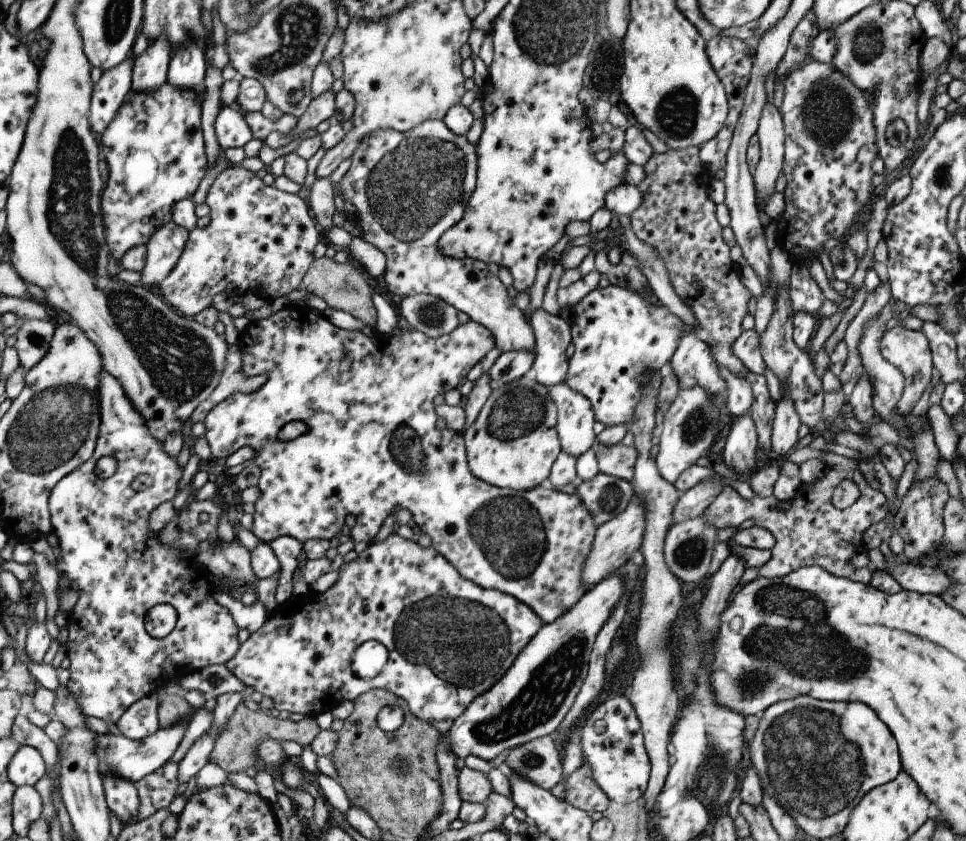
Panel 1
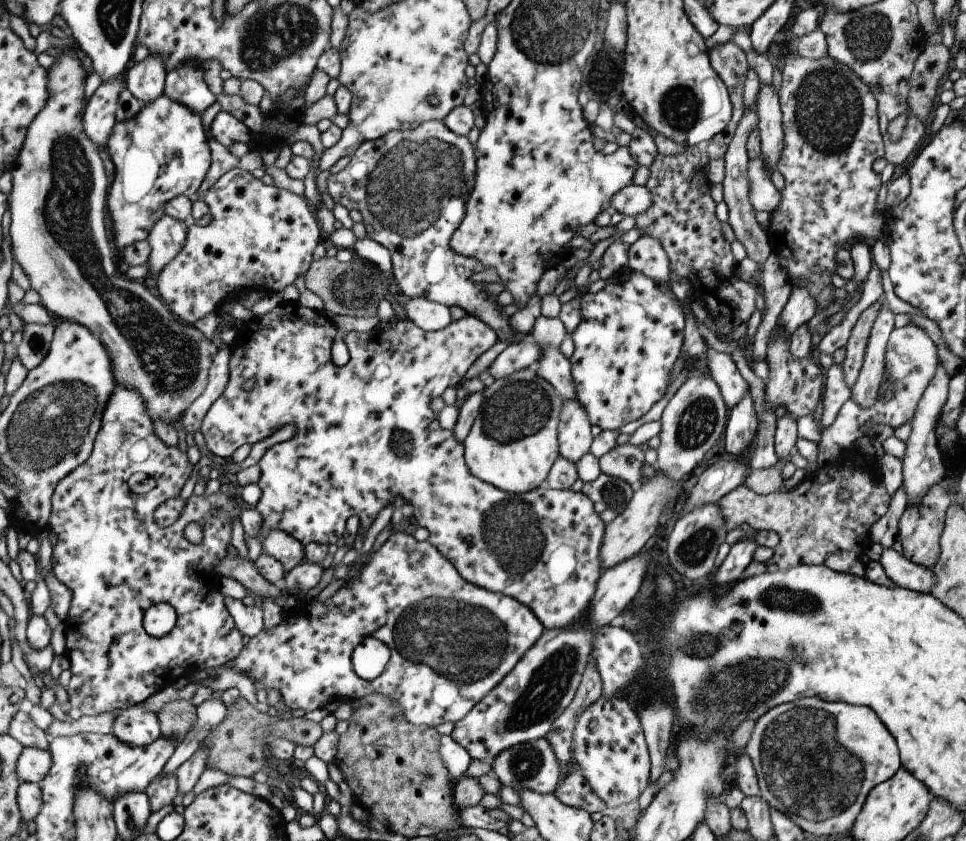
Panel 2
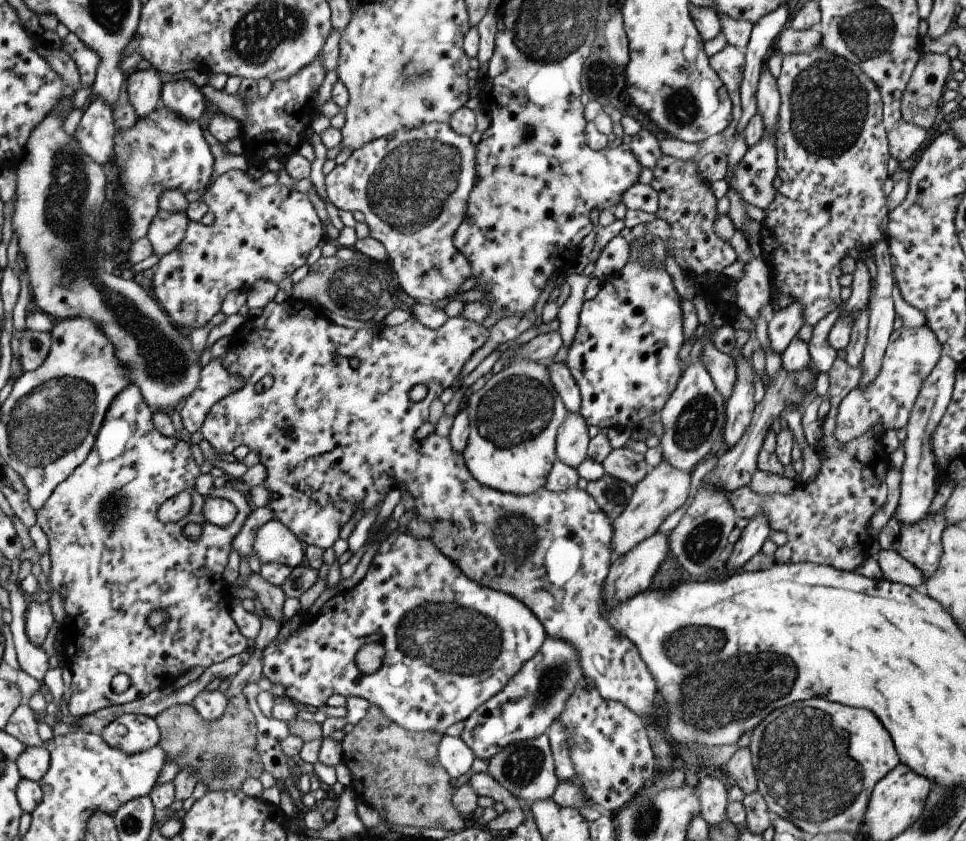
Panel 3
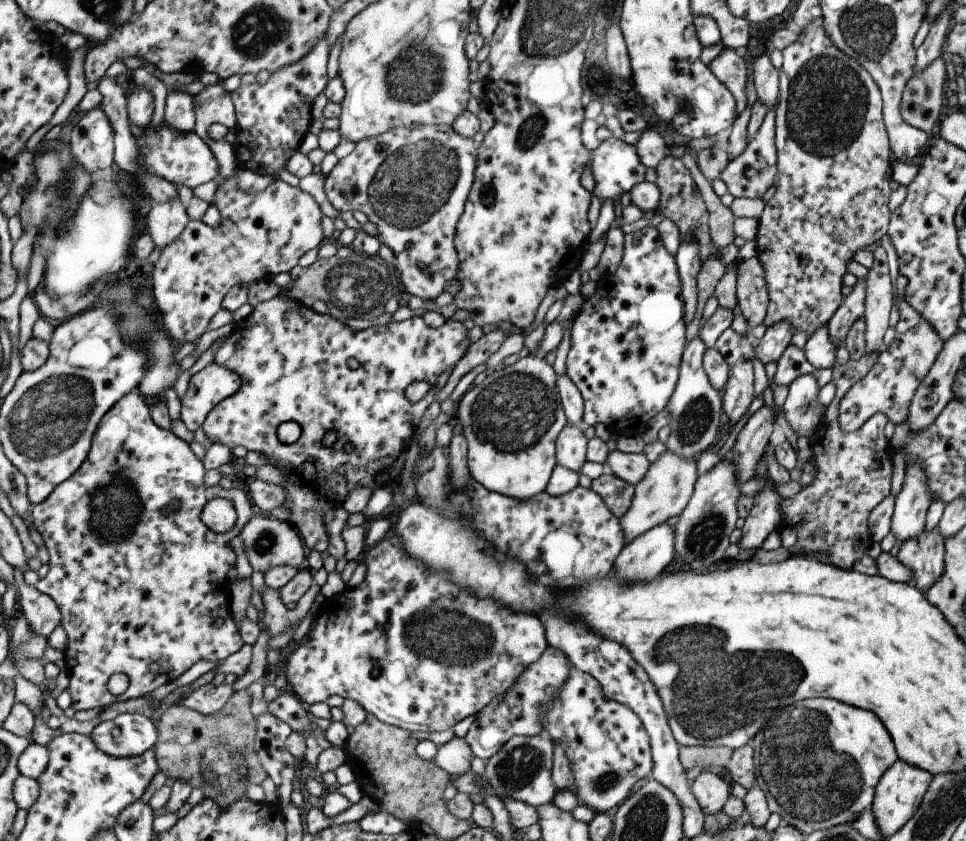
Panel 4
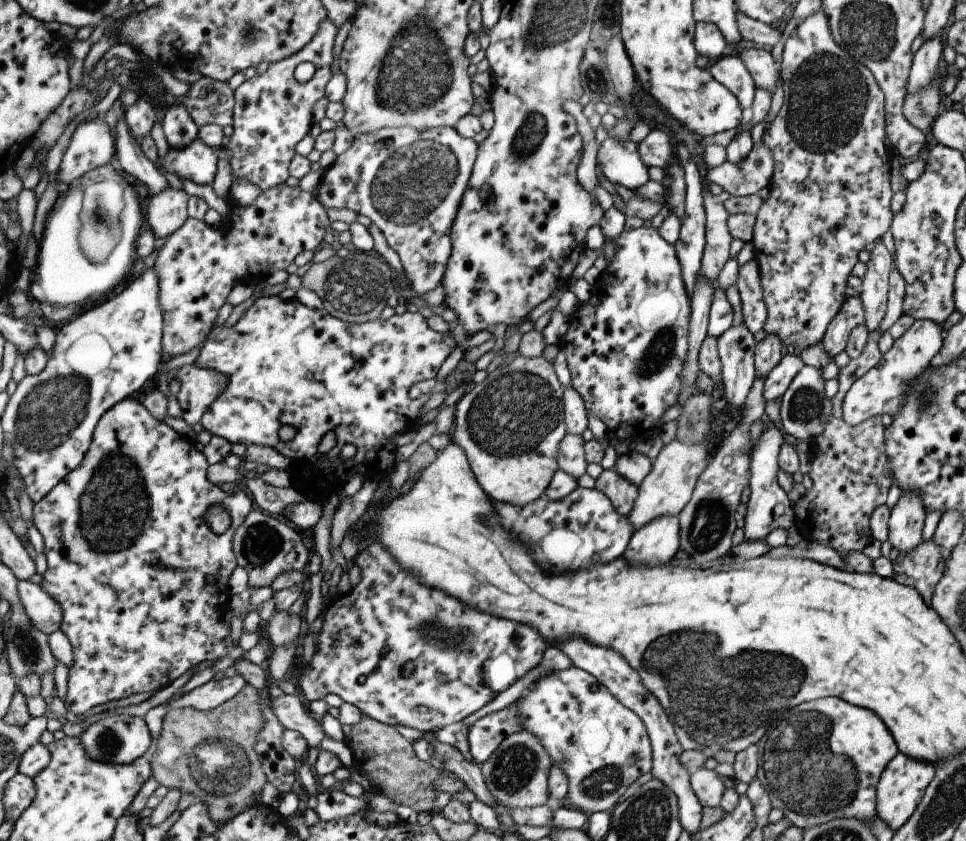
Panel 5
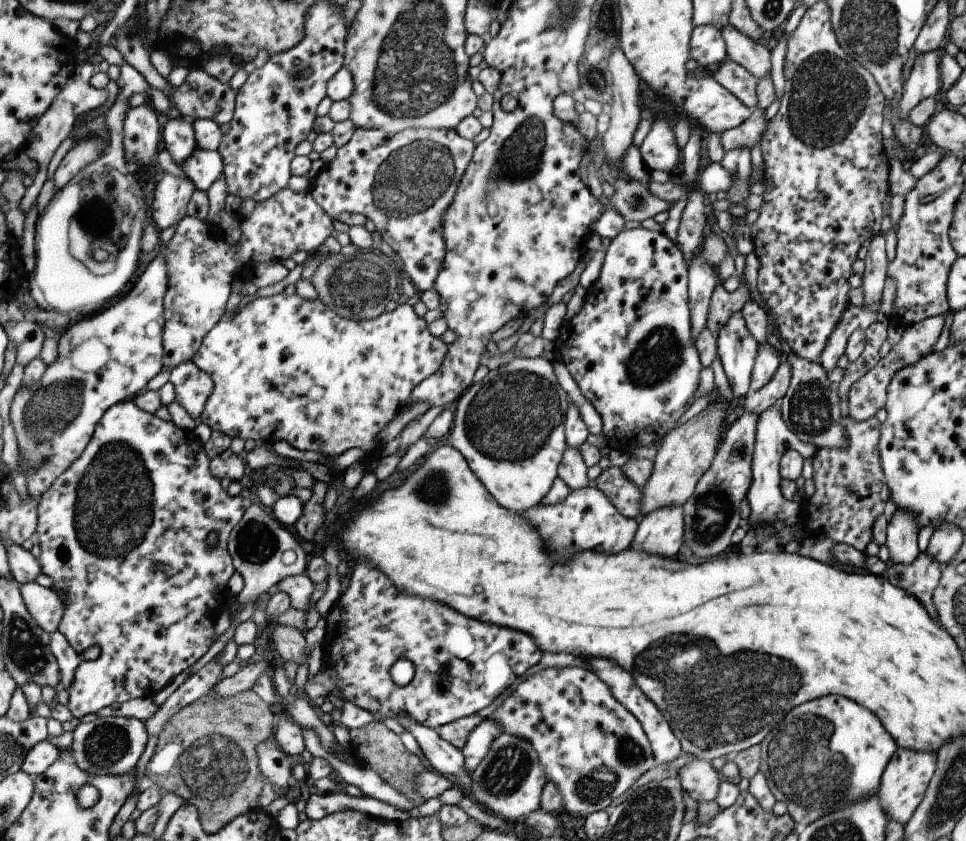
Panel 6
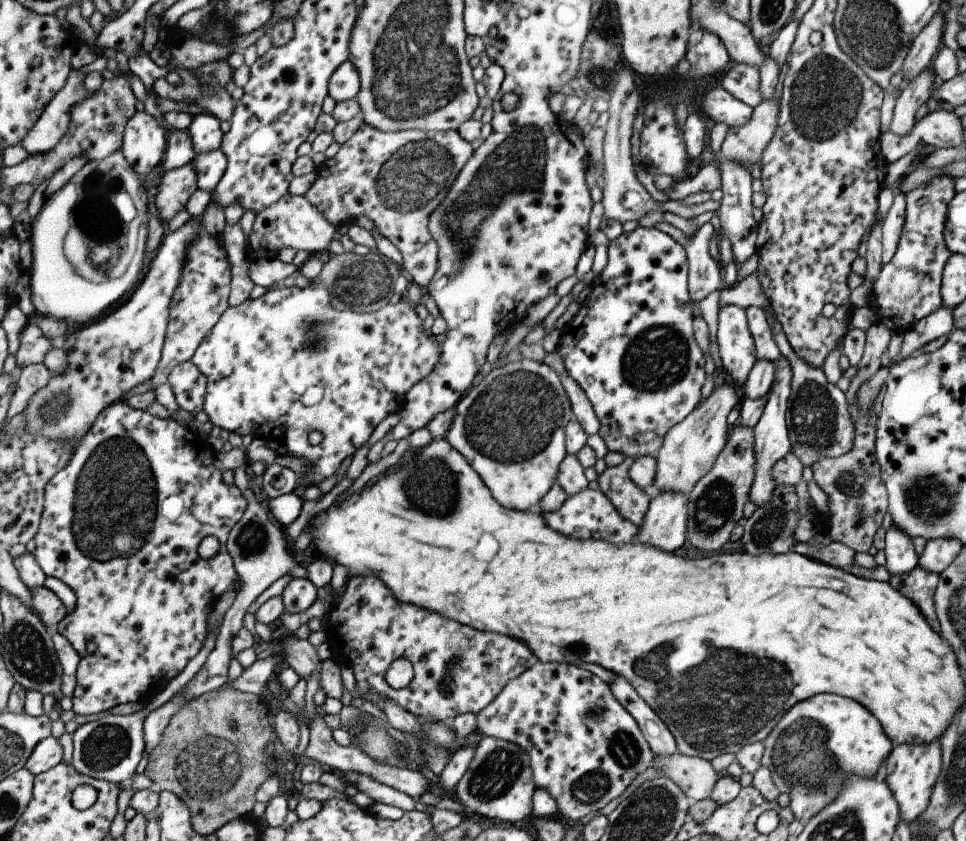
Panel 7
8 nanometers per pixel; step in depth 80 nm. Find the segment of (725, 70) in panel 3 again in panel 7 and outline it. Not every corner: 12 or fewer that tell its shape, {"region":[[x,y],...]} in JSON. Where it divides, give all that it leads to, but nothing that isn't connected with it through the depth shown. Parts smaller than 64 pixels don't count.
{"region":[[730,62],[720,86],[753,108],[761,101],[758,69]]}

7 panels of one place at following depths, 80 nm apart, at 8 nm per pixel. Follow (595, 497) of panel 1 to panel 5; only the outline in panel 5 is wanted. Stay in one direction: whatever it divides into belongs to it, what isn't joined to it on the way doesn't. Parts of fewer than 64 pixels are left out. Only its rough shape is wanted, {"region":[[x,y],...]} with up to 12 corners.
{"region":[[613,468],[594,480],[617,514],[631,510],[637,487]]}

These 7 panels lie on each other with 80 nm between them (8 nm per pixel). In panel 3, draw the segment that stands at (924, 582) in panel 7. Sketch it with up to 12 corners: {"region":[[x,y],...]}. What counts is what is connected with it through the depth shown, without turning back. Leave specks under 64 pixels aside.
{"region":[[943,507],[900,524],[896,551],[926,580],[942,555]]}

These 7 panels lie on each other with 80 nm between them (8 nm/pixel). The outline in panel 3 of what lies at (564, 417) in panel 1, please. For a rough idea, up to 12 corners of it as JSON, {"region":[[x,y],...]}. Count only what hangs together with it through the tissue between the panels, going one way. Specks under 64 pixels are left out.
{"region":[[568,412],[556,432],[556,458],[575,468],[589,439],[583,417]]}

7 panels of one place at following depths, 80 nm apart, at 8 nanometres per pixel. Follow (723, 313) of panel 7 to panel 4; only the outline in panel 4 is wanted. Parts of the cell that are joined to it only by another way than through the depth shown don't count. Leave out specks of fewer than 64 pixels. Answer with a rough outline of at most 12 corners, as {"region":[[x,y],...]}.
{"region":[[726,328],[713,346],[729,367],[722,412],[732,426],[754,397],[754,352]]}

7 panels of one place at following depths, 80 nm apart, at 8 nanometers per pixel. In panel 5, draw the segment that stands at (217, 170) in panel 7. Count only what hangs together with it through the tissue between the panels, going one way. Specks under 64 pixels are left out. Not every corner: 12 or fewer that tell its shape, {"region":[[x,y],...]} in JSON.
{"region":[[197,136],[169,147],[158,168],[195,184],[215,182],[216,152]]}

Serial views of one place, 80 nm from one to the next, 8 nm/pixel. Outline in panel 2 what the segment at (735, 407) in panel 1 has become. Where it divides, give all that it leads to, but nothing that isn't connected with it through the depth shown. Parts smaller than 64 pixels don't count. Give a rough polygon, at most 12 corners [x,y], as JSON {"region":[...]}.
{"region":[[707,345],[709,376],[727,410],[748,392],[748,384],[729,355]]}

